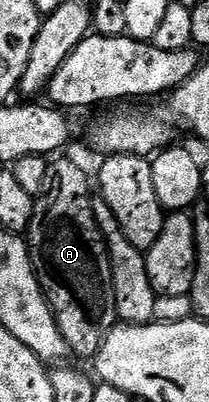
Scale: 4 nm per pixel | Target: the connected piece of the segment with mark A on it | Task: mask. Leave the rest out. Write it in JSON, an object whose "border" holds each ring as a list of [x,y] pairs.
{"border":[[[56,160],[44,172],[44,185],[32,209],[32,224],[26,233],[28,252],[32,256],[32,268],[48,299],[48,309],[54,314],[62,338],[74,357],[94,358],[100,352],[102,342],[111,334],[118,323],[114,282],[112,281],[112,255],[104,241],[104,231],[94,214],[94,188],[88,185],[88,176],[72,160]]]}

